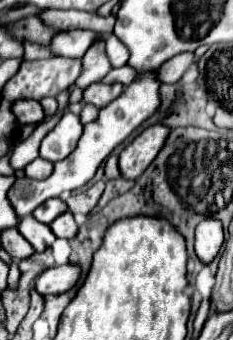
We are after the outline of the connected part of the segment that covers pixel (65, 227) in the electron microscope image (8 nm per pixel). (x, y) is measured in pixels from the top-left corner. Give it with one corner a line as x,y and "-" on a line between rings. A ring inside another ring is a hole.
66,211
58,219
54,219
54,223
50,227
52,227
54,235
62,237
62,239
72,239
78,233
78,225
76,225
76,221
74,221
74,217
72,217
70,211

